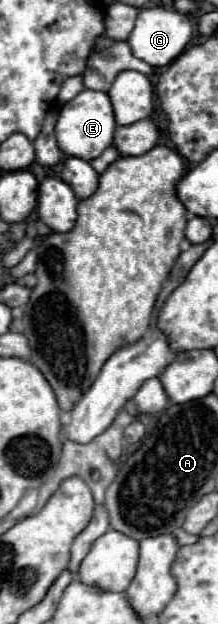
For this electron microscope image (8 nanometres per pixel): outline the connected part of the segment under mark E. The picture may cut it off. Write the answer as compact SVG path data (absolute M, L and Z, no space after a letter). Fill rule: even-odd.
M82 90L62 106L56 122L56 142L60 132L60 150L66 156L84 158L86 162L90 162L98 158L114 142L114 130L116 130L116 120L108 94L96 90Z

